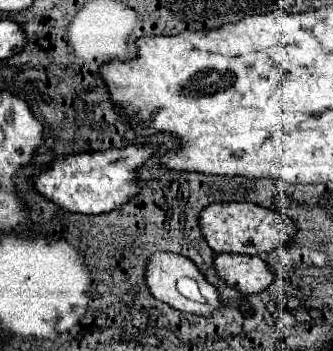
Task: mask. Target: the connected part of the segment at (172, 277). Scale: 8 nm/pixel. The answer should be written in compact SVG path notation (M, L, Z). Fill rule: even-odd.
M157 251L157 253L153 253L153 257L149 257L149 261L145 263L145 281L147 281L149 293L151 293L153 297L157 297L159 301L171 305L173 309L179 309L179 311L185 311L185 313L211 315L213 309L217 309L217 307L221 305L217 289L215 289L213 285L209 285L209 283L205 281L205 277L203 277L203 273L195 267L195 263L189 261L189 259L183 257L183 255L175 255L175 253L167 253L167 251ZM181 277L191 277L191 279L195 279L195 281L199 283L199 289L201 289L201 295L205 297L205 303L197 303L197 301L185 299L185 297L177 291L175 283L177 283L177 279L181 279Z

